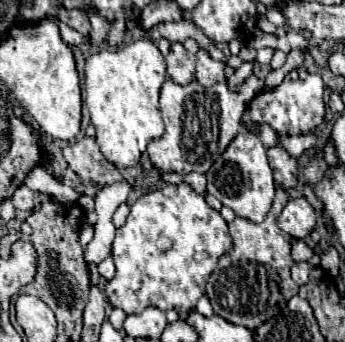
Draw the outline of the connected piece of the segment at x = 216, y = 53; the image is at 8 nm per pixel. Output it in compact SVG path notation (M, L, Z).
M189 17L181 19L181 21L175 21L175 23L161 23L161 25L155 25L153 29L145 31L145 39L149 41L159 41L159 39L167 39L167 41L185 41L185 39L195 39L199 43L201 49L205 49L215 61L221 61L227 65L227 57L225 53L213 43L209 41L209 37L205 37L205 33L201 33L201 29L197 29L197 25L193 25L193 21L189 21Z

